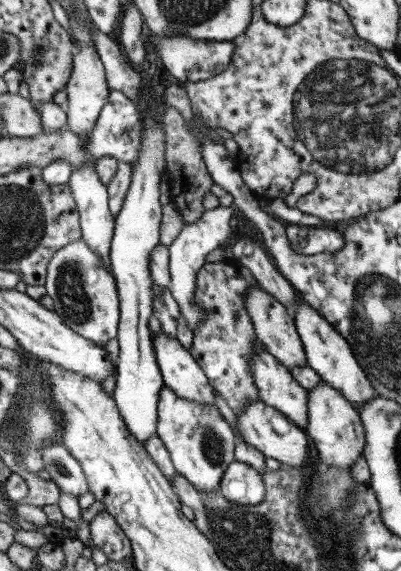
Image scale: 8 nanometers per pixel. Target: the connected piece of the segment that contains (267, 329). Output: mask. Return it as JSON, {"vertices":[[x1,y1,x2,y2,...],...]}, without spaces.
{"vertices":[[255,283,255,286,251,286,244,296,243,307,249,315,256,339,271,356,274,356,287,370,306,364,303,345,294,327,294,319,281,303,278,303,271,295,267,295,267,292,263,292,261,286]]}

